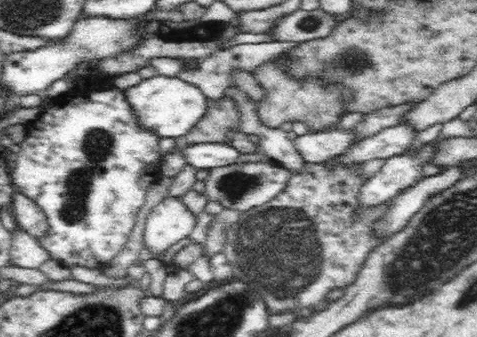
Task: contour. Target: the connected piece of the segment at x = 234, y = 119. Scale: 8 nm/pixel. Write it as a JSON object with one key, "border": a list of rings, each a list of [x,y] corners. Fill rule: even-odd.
{"border":[[[207,98],[207,105],[209,110],[198,124],[186,136],[174,139],[178,149],[193,144],[223,144],[229,131],[238,130],[238,112],[230,100]]]}

